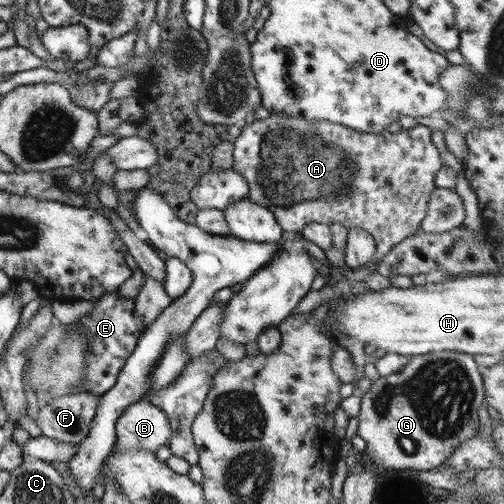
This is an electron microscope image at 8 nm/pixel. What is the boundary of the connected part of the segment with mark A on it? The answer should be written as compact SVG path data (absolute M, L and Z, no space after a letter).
M283 113L273 114L263 119L254 119L241 127L240 133L232 142L232 169L247 183L245 198L271 212L284 234L299 233L308 222L320 222L328 225L338 222L347 229L359 227L373 237L375 243L374 255L381 258L390 251L391 247L395 247L398 242L415 233L418 230L419 222L425 217L429 195L436 188L434 185L435 173L441 166L438 150L430 139L430 133L431 131L427 127L417 124L415 127L402 129L395 133L381 131L377 134L369 134L327 120L305 120L300 117L287 116Z

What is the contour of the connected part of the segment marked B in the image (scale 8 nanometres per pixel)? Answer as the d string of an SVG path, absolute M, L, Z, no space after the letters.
M147 400L128 405L115 422L116 450L149 450L167 446L171 428L163 412Z

